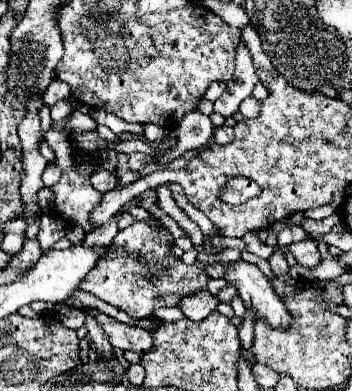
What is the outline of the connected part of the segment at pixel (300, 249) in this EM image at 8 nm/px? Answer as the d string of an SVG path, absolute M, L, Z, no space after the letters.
M299 241L299 243L291 243L289 251L293 253L293 257L297 259L299 265L319 265L321 263L321 255L319 249L315 245L315 241Z

